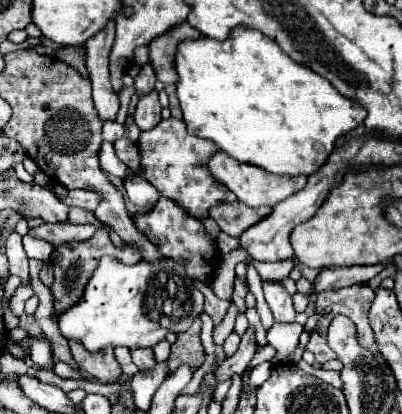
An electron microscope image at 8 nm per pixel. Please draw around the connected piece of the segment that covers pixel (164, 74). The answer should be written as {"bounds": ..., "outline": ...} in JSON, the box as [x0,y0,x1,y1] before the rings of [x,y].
{"bounds":[149,23,201,83],"outline":[[[187,23],[177,25],[175,29],[167,31],[165,35],[157,37],[155,41],[151,41],[149,45],[149,59],[155,67],[157,79],[163,83],[177,83],[177,71],[175,71],[175,53],[177,53],[177,45],[181,41],[187,39],[199,39],[201,33],[197,29],[193,29]]]}

